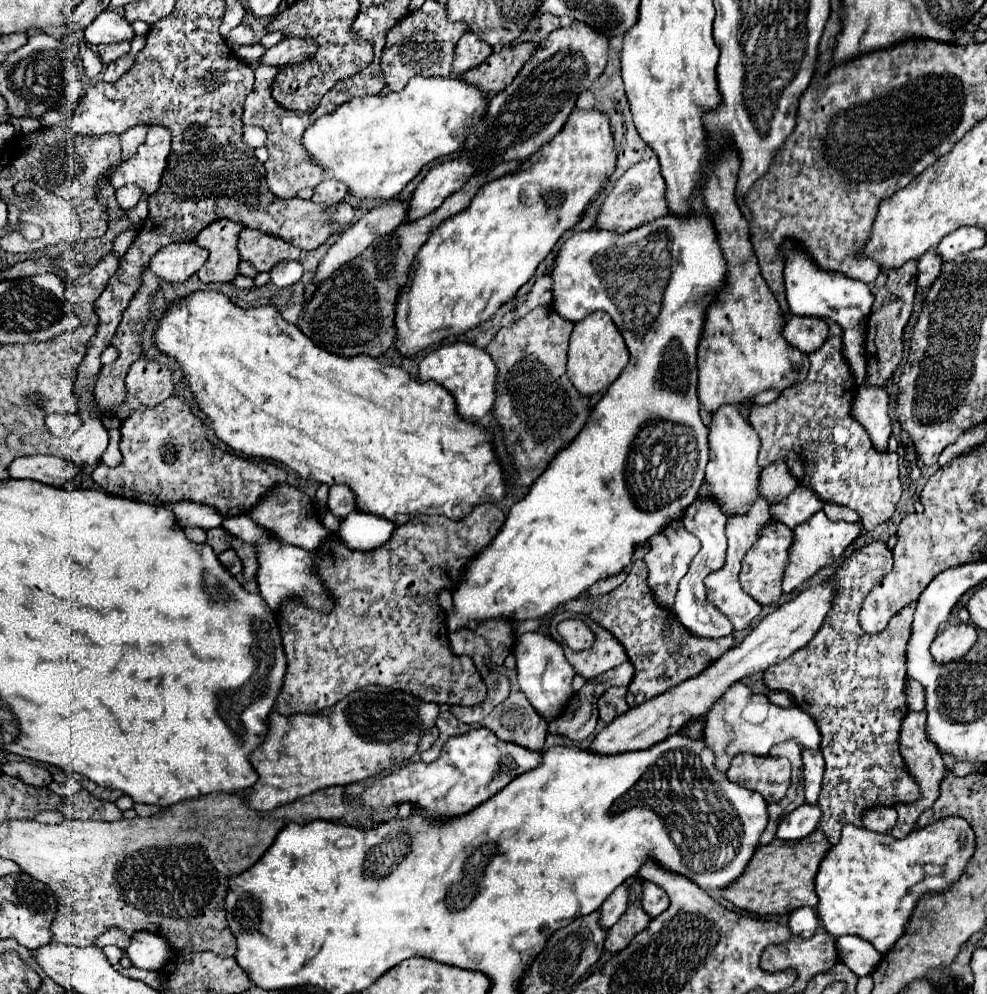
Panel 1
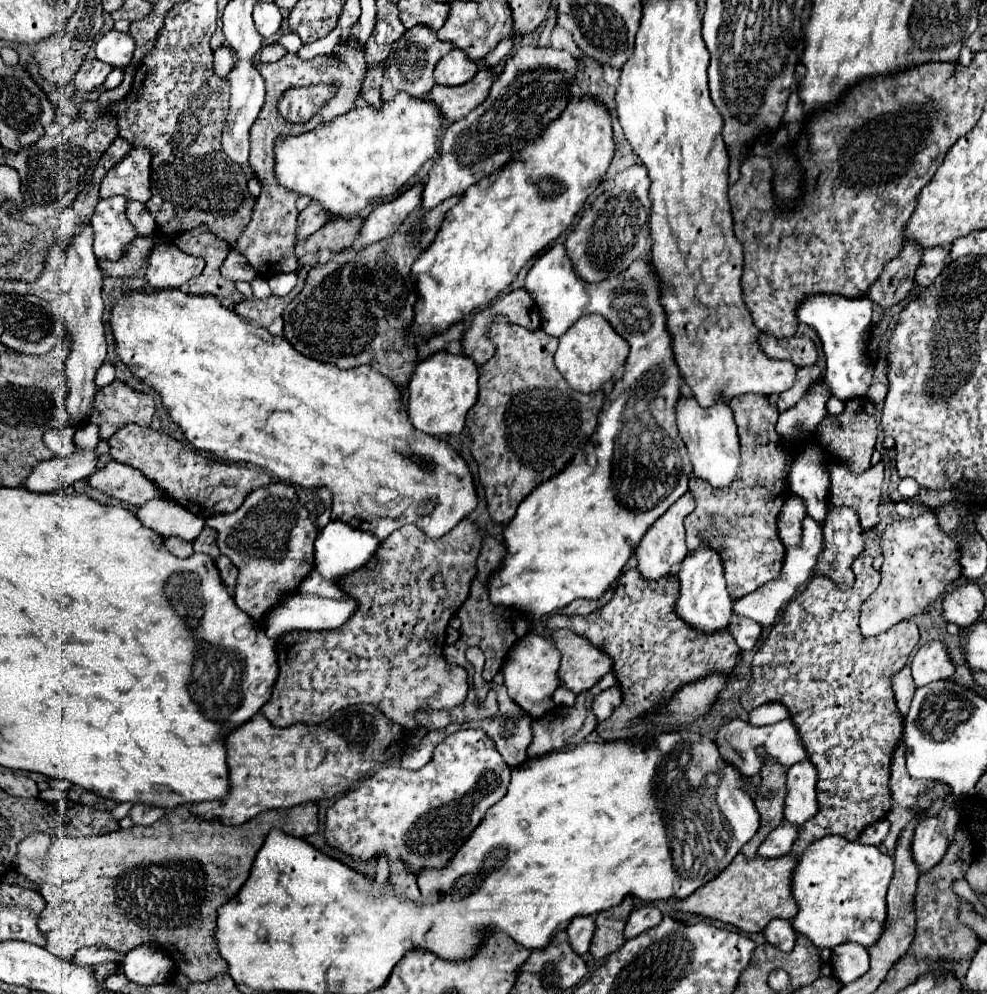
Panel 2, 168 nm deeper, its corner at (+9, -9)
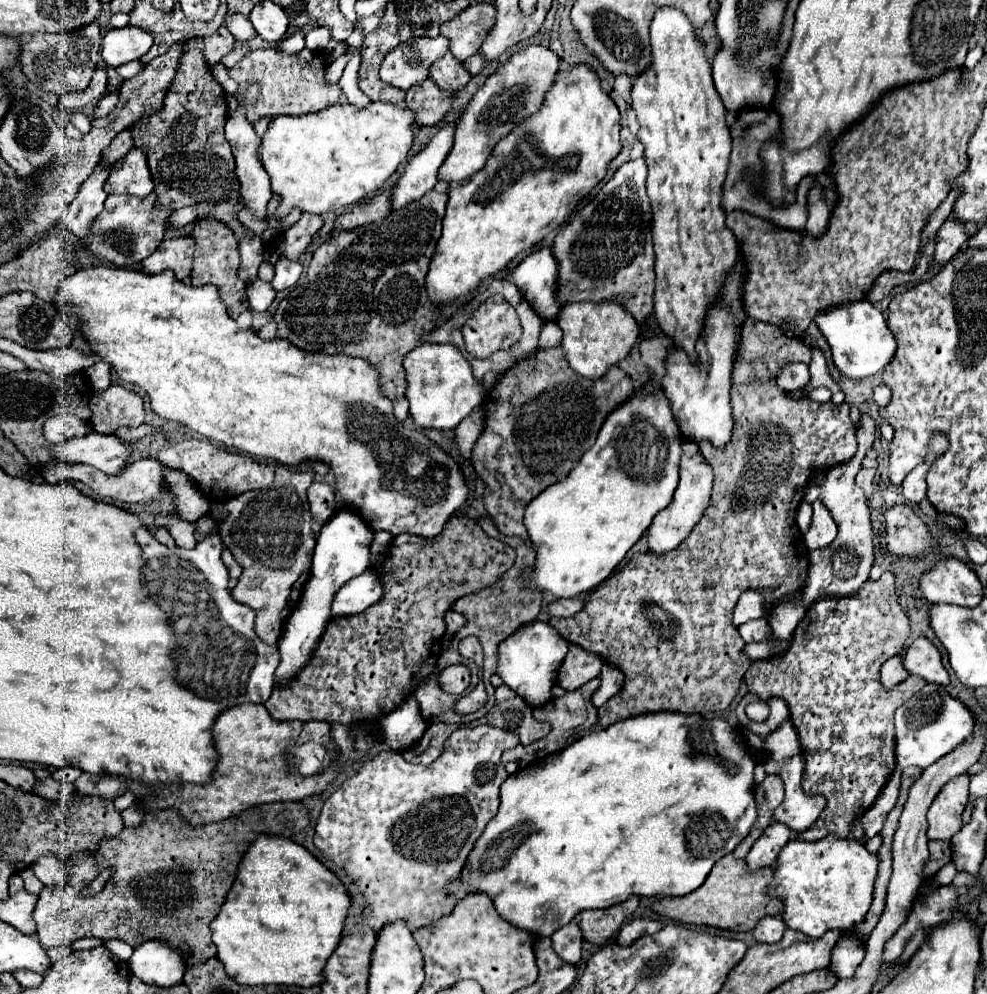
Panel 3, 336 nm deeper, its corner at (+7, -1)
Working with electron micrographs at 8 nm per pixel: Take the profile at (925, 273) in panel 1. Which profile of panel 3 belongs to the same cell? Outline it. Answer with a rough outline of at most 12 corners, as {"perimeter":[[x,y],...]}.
{"perimeter":[[950,215],[936,233],[934,261],[948,263],[966,241],[964,223]]}

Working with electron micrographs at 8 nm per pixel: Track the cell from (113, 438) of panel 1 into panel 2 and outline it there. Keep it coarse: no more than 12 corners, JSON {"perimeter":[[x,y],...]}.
{"perimeter":[[110,461],[90,485],[136,507],[162,497],[140,471]]}

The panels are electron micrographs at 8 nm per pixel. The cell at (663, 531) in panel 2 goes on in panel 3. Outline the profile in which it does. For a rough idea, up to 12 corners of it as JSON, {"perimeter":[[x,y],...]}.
{"perimeter":[[682,441],[680,483],[650,529],[652,553],[676,549],[700,521],[712,467]]}

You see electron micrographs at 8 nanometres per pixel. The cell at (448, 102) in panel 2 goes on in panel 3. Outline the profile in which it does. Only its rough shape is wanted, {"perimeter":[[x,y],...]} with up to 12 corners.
{"perimeter":[[432,79],[406,91],[406,109],[416,125],[436,125],[454,95],[442,93]]}

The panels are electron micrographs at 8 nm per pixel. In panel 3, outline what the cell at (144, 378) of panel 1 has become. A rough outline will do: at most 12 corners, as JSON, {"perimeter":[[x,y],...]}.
{"perimeter":[[122,385],[94,391],[96,433],[144,423],[142,397]]}

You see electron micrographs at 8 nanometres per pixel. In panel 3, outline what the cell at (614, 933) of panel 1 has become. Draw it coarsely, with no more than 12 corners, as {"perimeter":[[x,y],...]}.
{"perimeter":[[638,897],[582,911],[578,925],[592,945],[612,939],[636,911]]}

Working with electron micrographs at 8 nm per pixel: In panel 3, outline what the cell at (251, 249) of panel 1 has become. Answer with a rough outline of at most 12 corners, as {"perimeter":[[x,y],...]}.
{"perimeter":[[322,51],[248,53],[228,75],[258,85],[248,121],[304,115],[342,95]]}

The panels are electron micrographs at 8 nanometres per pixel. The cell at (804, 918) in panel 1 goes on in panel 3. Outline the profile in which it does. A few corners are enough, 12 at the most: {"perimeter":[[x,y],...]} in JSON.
{"perimeter":[[764,917],[752,929],[758,943],[778,943],[784,935],[780,917]]}

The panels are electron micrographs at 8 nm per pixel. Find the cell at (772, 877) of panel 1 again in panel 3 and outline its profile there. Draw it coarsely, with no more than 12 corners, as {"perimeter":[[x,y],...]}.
{"perimeter":[[732,853],[688,897],[654,903],[658,917],[752,931],[782,903],[772,867],[748,873]]}

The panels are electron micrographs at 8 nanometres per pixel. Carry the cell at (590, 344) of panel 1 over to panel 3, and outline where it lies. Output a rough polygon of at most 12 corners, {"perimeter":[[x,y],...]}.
{"perimeter":[[568,303],[564,357],[586,379],[620,363],[640,335],[616,303]]}

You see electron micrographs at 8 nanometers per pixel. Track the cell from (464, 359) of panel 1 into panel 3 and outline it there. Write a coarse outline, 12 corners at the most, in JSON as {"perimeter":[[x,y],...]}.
{"perimeter":[[454,345],[404,359],[418,427],[454,429],[484,399]]}

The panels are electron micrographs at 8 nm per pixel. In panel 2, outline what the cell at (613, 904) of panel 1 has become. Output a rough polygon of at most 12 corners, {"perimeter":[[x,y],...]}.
{"perimeter":[[576,917],[568,927],[576,953],[588,953],[594,917]]}

